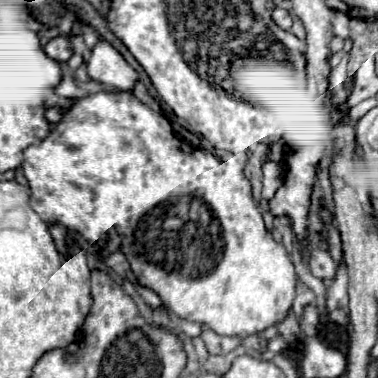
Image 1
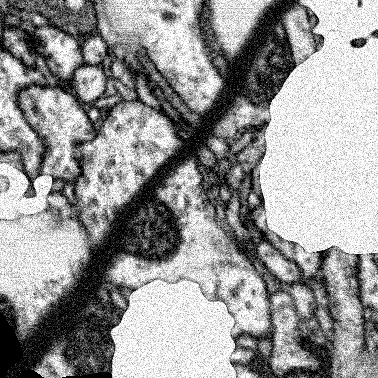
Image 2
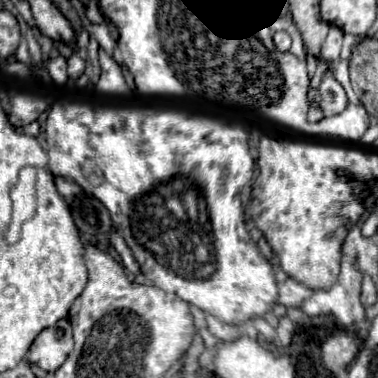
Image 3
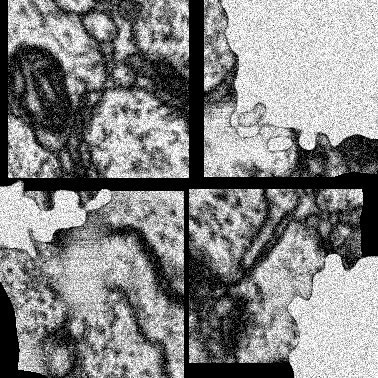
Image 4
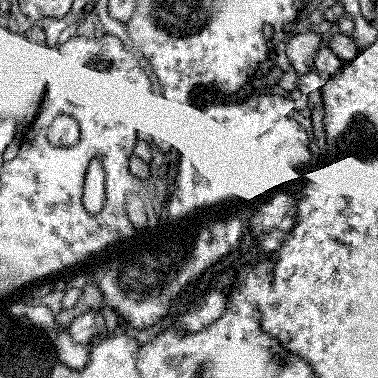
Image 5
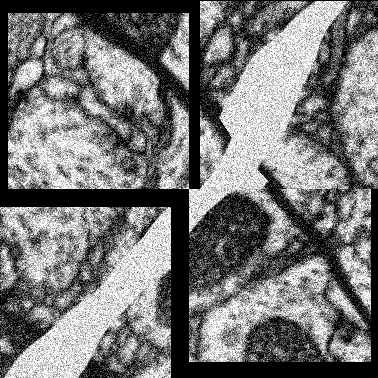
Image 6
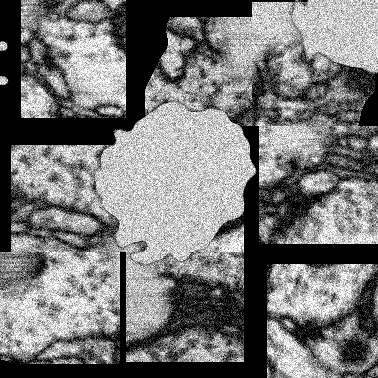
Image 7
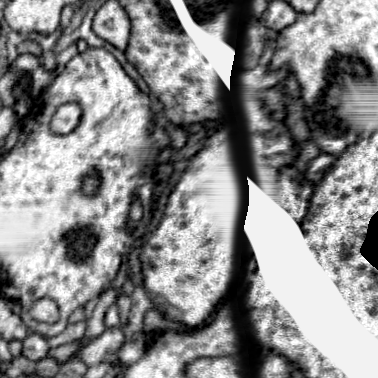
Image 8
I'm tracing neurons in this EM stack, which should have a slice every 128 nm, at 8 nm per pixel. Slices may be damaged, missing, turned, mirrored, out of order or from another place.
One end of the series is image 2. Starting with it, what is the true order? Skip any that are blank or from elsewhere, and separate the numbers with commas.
2, 1, 3, 6, 5, 8, 4, 7

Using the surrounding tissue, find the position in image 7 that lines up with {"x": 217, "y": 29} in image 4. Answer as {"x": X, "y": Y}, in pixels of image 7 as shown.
{"x": 27, "y": 205}

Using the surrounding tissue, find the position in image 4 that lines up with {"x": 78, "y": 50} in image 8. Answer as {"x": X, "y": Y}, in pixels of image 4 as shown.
{"x": 312, "y": 221}

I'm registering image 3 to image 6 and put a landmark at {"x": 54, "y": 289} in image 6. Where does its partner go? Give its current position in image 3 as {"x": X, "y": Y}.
{"x": 303, "y": 282}

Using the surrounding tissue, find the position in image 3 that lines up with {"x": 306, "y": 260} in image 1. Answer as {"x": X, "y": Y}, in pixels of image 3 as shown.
{"x": 288, "y": 261}

